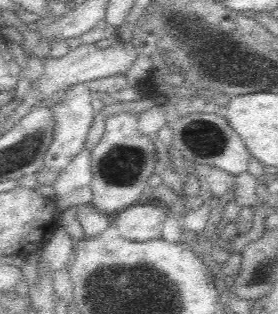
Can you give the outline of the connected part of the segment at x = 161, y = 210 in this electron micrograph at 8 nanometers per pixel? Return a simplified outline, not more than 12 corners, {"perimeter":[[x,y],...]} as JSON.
{"perimeter":[[168,203],[134,204],[114,215],[122,238],[161,238]]}

